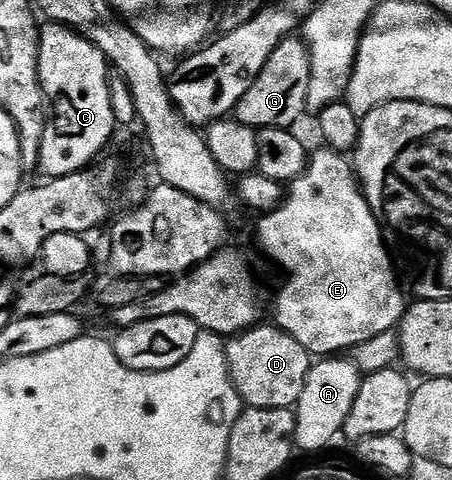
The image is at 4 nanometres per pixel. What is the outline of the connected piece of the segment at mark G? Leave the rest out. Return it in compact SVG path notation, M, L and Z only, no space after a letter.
M292 37L281 41L273 53L269 53L269 61L265 61L265 69L249 85L249 93L241 97L236 105L233 117L246 127L262 129L265 127L294 128L295 122L307 111L309 97L309 81L311 80L311 51L302 37Z

